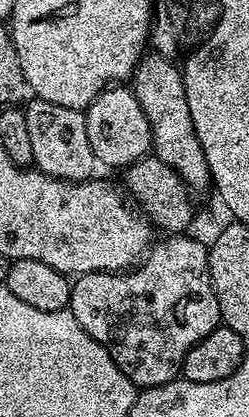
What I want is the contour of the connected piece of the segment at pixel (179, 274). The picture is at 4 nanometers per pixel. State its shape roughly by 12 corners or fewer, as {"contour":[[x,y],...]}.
{"contour":[[188,233],[72,283],[67,310],[137,387],[221,326]]}

